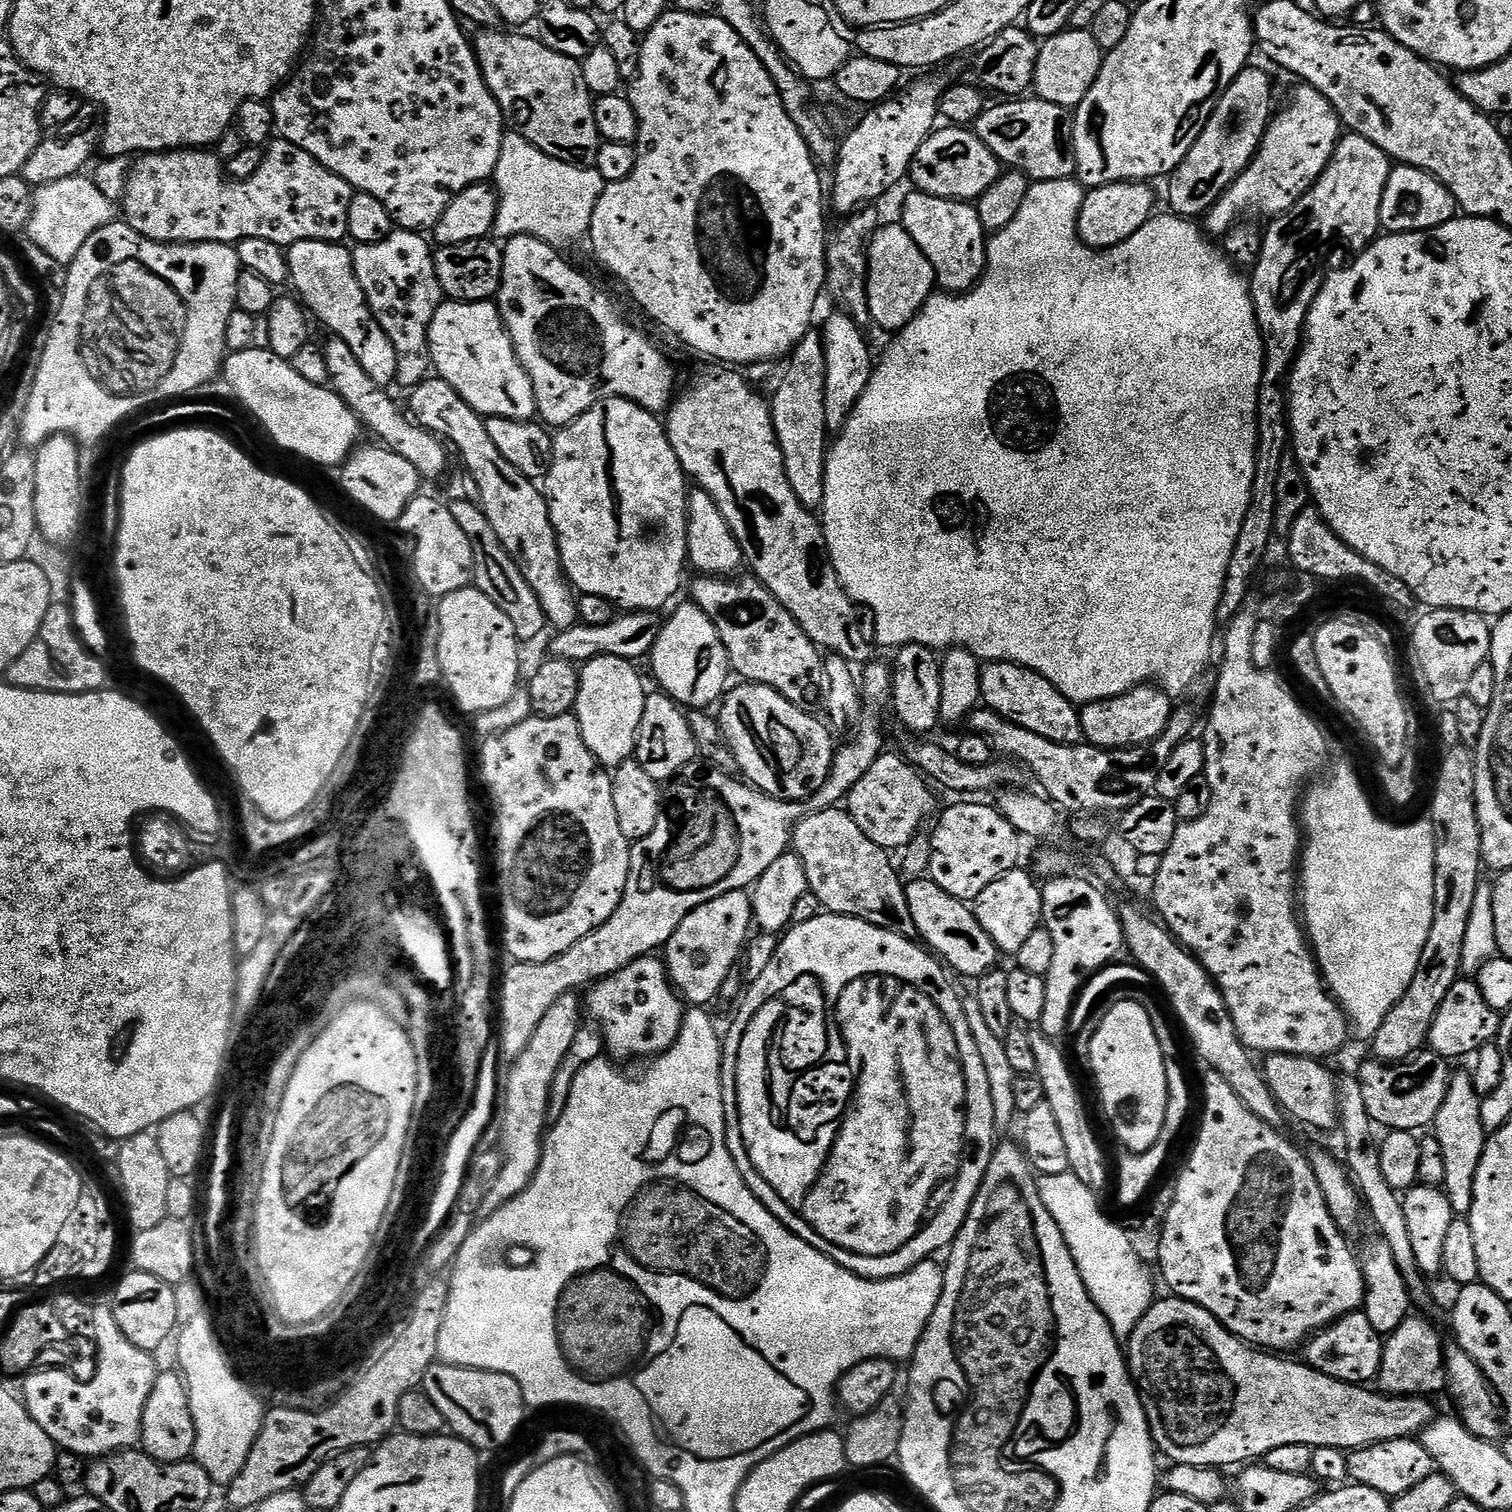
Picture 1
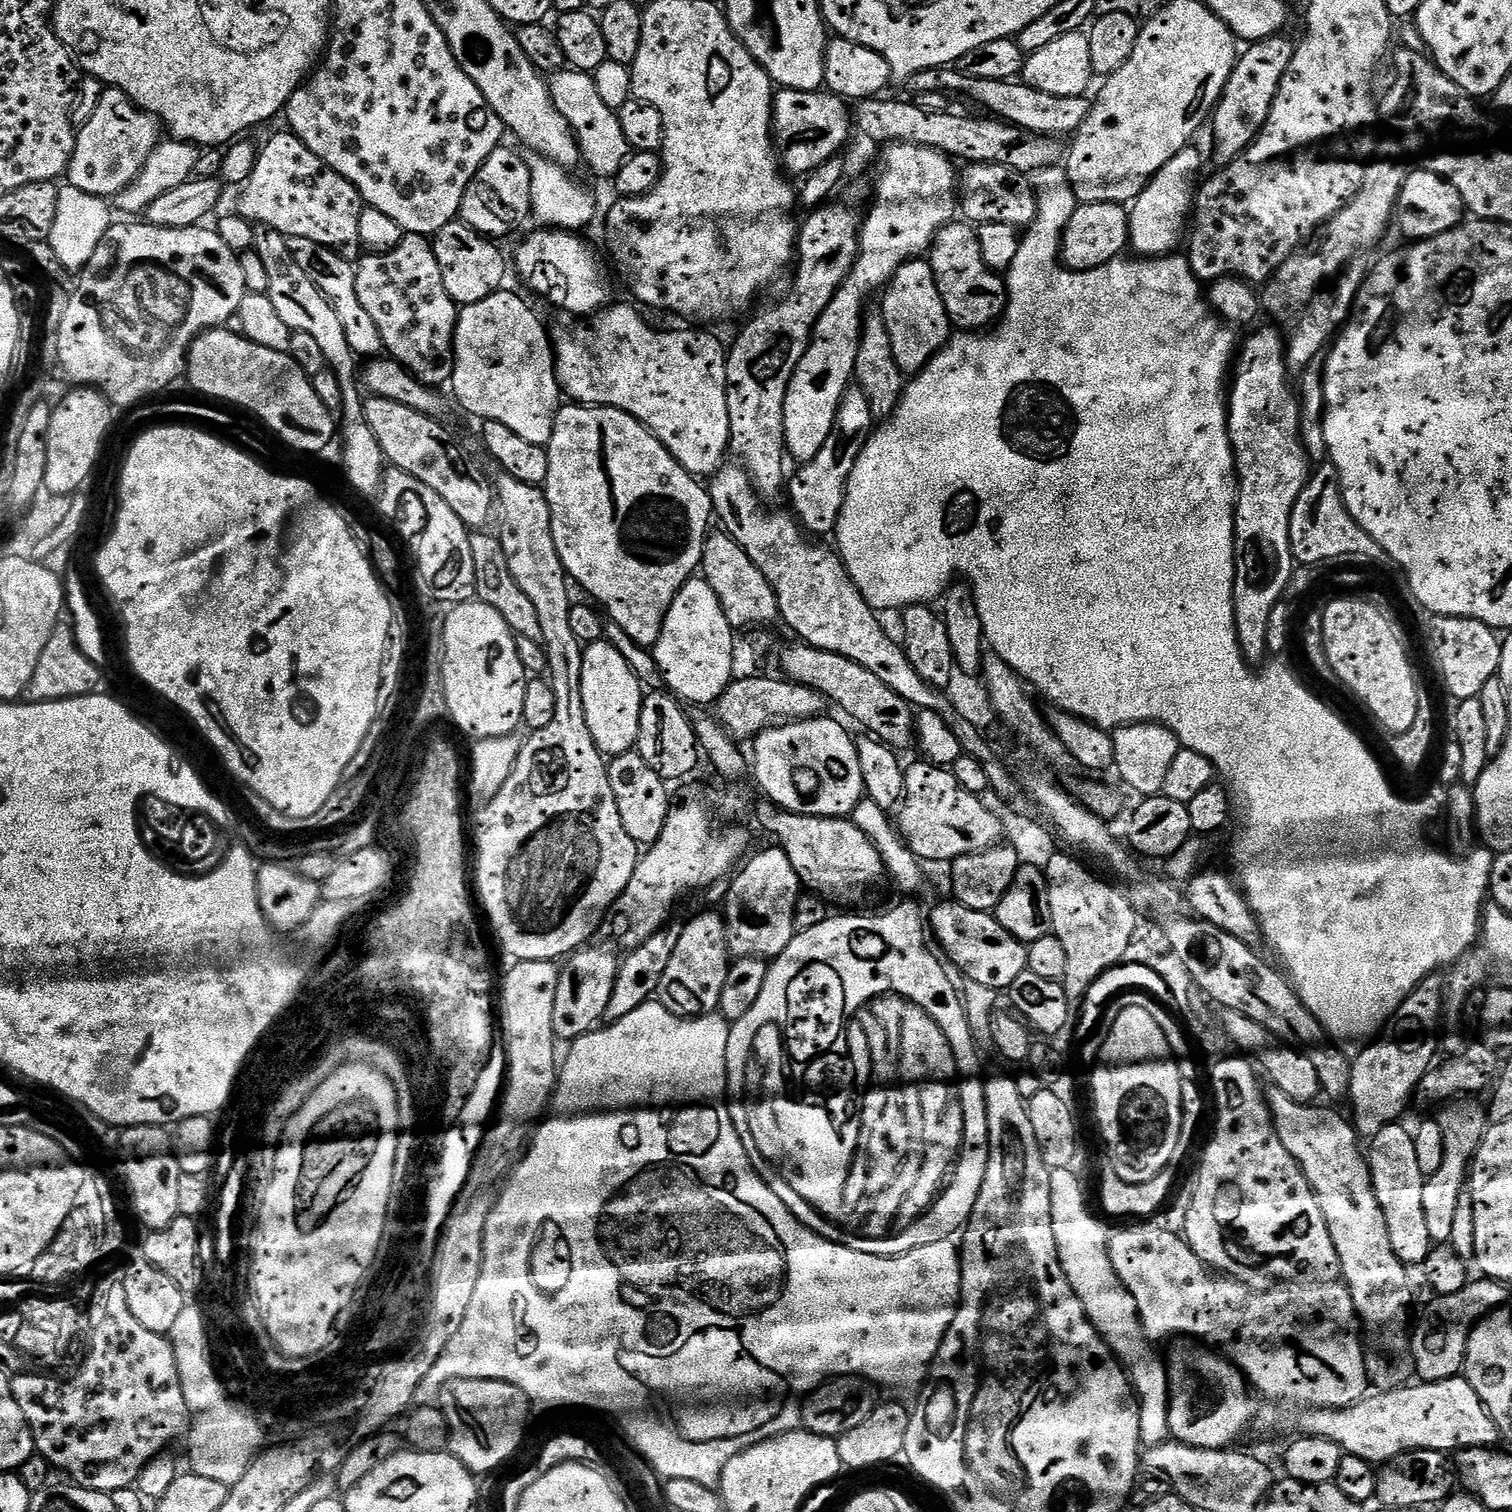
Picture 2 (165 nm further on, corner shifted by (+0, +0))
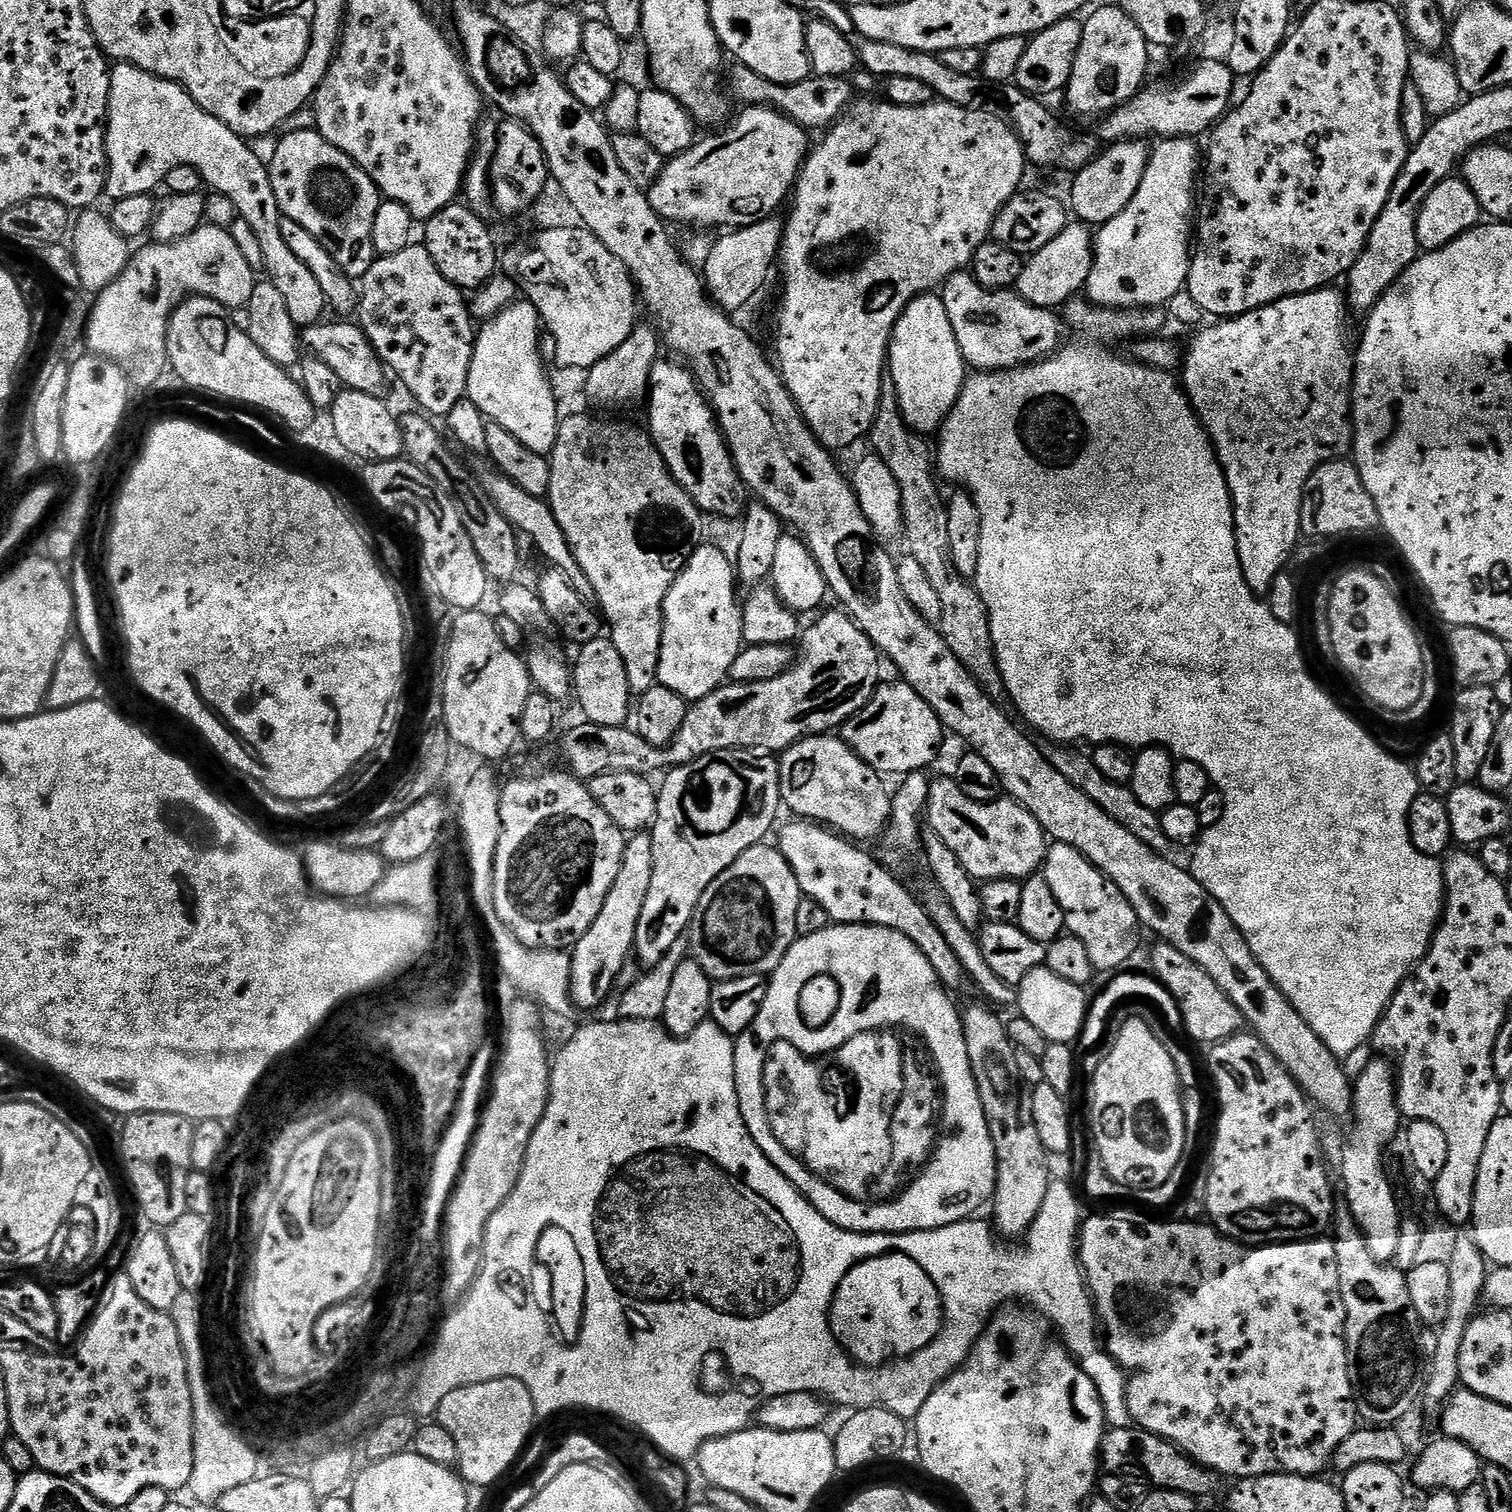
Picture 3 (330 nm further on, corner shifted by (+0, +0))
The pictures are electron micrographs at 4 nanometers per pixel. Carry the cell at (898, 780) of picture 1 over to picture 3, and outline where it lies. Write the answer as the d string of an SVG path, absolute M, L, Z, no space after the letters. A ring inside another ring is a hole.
M952 778L933 779L929 783L926 824L954 852L955 858L976 882L1023 882L1043 869L1050 847L1049 837L1038 818L1017 800L1001 798L989 804L974 802L974 798L966 798L966 794L958 790Z

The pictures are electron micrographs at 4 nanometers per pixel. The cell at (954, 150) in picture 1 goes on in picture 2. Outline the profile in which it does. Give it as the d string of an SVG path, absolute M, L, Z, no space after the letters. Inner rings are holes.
M972 162L958 180L958 208L963 219L979 226L990 222L1013 224L1017 230L1032 224L1036 217L1036 192L1025 173L991 162Z

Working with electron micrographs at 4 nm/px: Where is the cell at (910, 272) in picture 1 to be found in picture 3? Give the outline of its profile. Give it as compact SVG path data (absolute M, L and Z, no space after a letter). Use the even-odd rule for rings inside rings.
M943 295L919 296L902 310L892 331L886 368L907 424L921 434L935 433L958 402L966 379L964 355L954 338Z

